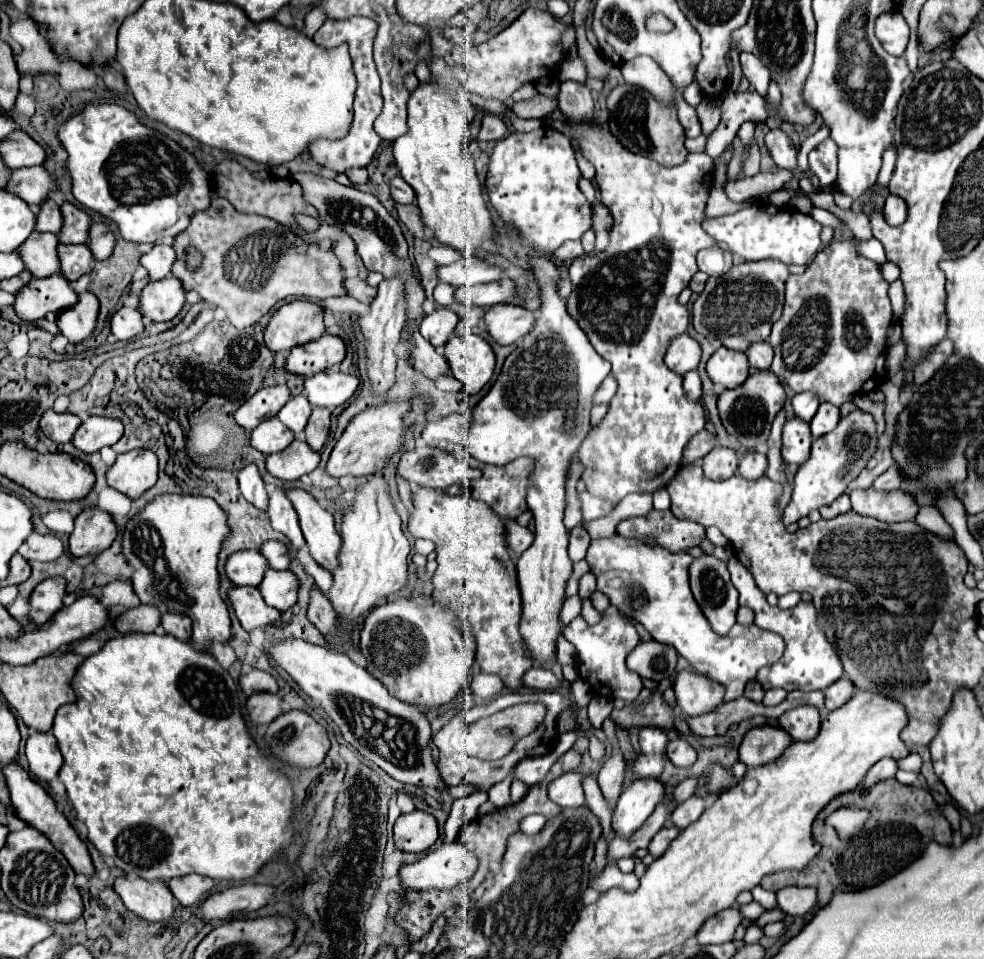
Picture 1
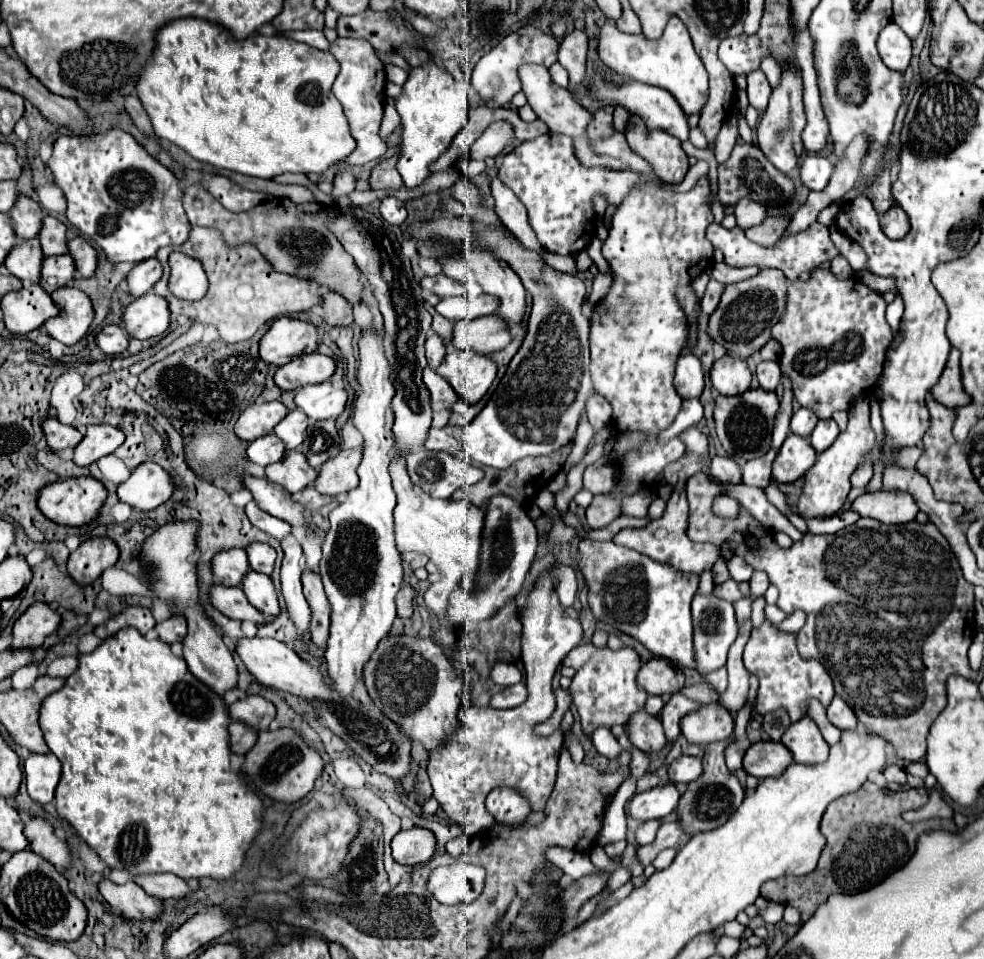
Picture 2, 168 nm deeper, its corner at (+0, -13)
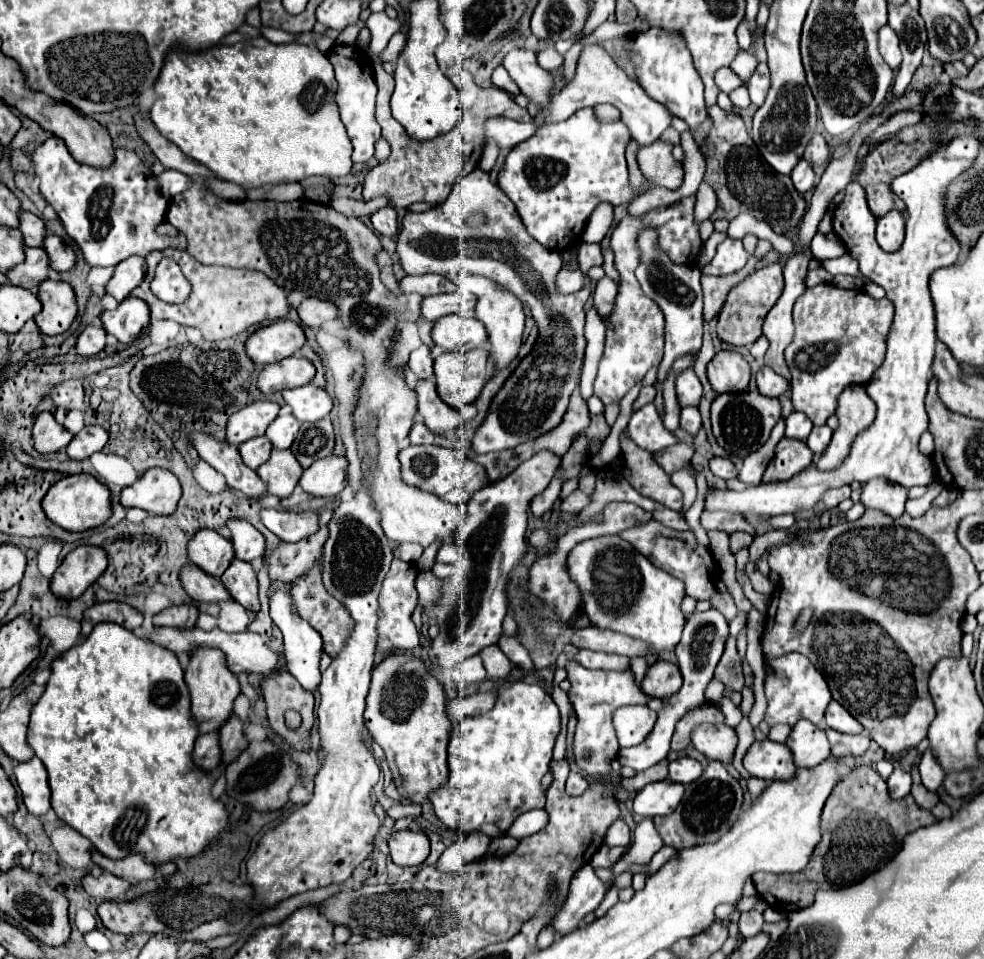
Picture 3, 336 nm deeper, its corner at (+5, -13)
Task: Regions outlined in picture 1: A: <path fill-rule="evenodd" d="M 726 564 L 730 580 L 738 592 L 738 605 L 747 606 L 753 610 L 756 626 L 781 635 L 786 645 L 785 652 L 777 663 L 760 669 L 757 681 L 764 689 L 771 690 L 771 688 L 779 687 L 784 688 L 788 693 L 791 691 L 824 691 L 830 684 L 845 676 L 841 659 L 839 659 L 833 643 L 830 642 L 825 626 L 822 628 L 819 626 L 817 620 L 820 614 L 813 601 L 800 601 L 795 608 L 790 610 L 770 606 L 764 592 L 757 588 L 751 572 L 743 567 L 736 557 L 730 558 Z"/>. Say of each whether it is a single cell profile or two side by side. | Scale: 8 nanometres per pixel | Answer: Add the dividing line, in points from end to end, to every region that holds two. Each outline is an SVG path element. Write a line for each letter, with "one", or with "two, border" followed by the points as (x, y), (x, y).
A: one

